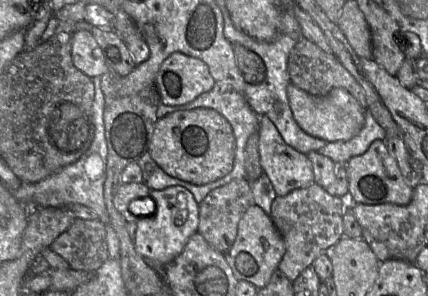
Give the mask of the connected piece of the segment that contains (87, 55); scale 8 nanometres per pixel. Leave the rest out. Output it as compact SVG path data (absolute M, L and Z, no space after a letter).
M77 31L73 37L72 60L77 69L90 78L102 76L109 68L105 56L95 57L94 51L101 49L91 31Z

